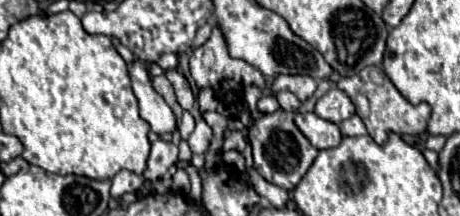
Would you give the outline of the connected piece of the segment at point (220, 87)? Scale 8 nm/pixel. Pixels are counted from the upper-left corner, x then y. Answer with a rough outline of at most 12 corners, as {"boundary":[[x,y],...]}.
{"boundary":[[213,24],[211,38],[189,64],[199,88],[217,94],[243,84],[263,88],[265,78],[245,60],[229,56]]}

